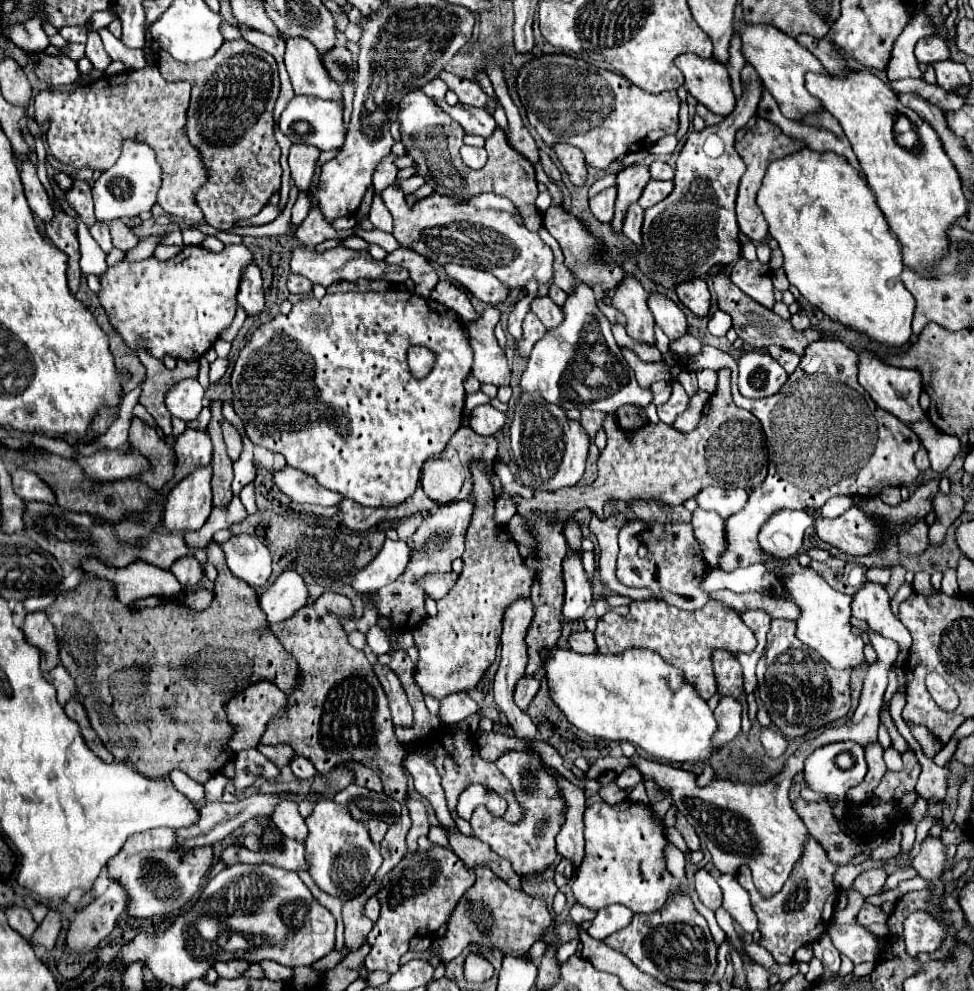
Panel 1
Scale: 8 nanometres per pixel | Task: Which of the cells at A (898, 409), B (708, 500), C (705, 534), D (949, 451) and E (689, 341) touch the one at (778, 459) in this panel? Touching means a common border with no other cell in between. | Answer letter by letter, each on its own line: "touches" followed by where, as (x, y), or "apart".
A: touches (873, 398)
B: touches (740, 509)
C: touches (726, 544)
D: touches (916, 434)
E: touches (696, 353)

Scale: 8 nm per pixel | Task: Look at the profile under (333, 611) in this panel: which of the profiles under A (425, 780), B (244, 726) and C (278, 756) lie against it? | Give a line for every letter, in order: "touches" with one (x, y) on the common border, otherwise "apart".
A: touches (406, 773)
B: touches (273, 716)
C: touches (287, 745)

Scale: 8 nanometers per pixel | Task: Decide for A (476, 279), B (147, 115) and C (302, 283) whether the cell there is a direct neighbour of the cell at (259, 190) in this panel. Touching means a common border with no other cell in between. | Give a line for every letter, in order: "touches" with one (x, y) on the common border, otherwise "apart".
A: apart
B: touches (189, 138)
C: apart

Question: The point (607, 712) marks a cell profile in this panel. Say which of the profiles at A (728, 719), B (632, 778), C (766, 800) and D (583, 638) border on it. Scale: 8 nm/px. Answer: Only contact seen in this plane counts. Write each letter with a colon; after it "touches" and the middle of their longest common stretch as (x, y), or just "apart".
A: touches (716, 731)
B: apart
C: touches (666, 761)
D: touches (581, 652)

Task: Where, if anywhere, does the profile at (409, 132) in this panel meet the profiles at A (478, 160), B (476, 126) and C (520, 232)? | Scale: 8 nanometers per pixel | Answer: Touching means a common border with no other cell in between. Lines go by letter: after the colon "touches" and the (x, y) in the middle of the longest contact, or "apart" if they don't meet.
A: touches (468, 165)
B: touches (450, 116)
C: touches (497, 195)

